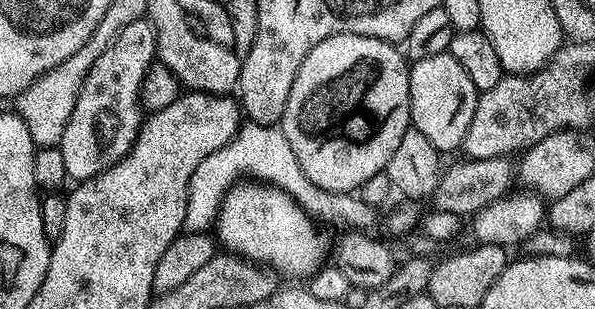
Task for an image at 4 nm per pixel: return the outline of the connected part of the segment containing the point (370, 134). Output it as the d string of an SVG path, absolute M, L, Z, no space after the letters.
M332 35L319 41L319 45L315 45L315 49L307 53L307 57L303 57L303 65L299 65L299 73L295 73L295 85L291 85L291 97L287 97L287 105L281 115L279 126L291 145L291 153L295 153L295 161L299 161L299 169L303 169L303 173L316 187L335 193L357 193L360 192L363 181L375 177L375 173L384 171L395 153L395 148L399 146L399 141L403 141L403 133L411 125L409 68L406 56L394 44L384 43L382 39L372 39L366 35Z

